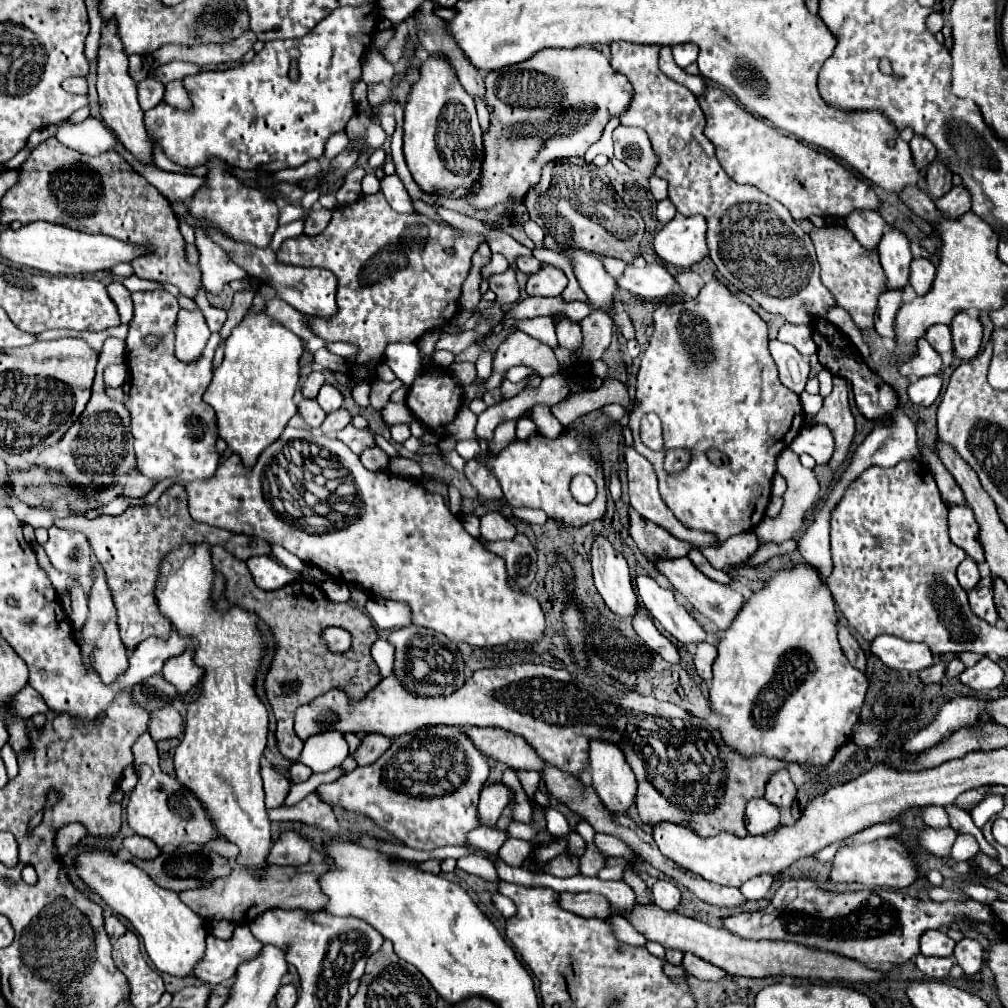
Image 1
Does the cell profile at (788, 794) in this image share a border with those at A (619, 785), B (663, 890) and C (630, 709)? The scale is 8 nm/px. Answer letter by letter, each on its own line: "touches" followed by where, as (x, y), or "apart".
A: apart
B: apart
C: touches (771, 776)

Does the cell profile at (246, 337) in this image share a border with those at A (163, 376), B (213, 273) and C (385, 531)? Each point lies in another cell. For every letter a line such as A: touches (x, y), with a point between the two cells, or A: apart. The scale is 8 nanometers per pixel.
A: touches (211, 405)
B: apart
C: touches (257, 459)

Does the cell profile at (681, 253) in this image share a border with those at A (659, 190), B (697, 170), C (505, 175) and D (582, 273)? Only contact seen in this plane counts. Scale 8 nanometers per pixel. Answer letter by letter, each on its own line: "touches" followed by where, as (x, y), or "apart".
A: apart
B: touches (706, 226)
C: apart
D: apart

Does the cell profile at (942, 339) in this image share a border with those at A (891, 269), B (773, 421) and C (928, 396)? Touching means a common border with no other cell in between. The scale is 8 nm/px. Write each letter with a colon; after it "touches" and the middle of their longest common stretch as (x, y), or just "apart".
A: apart
B: apart
C: apart

